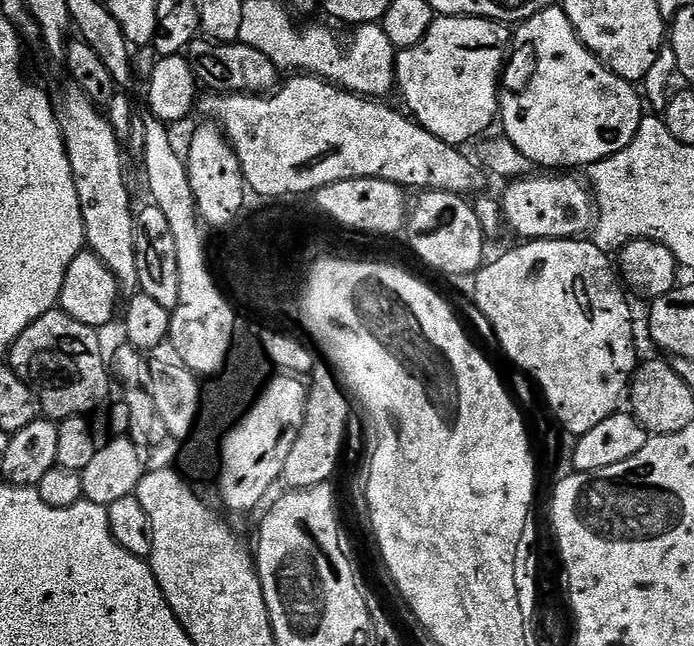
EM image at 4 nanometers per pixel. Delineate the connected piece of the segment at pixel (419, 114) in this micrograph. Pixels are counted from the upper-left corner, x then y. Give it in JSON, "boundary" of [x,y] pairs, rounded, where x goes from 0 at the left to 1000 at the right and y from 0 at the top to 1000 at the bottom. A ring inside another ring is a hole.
{"boundary":[[[630,23],[608,65],[572,79],[571,136],[588,159],[592,184],[637,220],[670,226],[716,190],[723,113],[733,85],[735,50],[719,31]]]}

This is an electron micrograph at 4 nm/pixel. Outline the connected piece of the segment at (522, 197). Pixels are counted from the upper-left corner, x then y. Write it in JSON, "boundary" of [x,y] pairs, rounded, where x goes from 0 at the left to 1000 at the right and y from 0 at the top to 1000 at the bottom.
{"boundary":[[[762,269],[751,277],[739,279],[731,286],[723,302],[723,324],[731,358],[749,365],[751,373],[764,372],[827,372],[843,364],[841,359],[854,351],[860,339],[856,305],[852,289],[840,277],[829,279],[824,269]]]}

